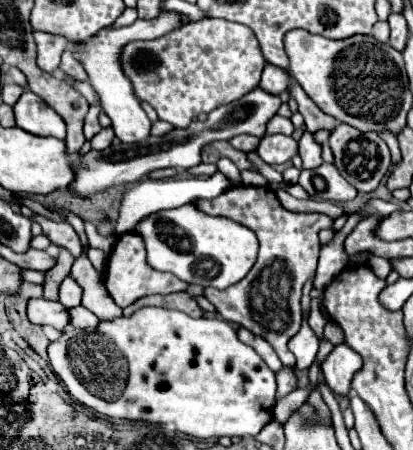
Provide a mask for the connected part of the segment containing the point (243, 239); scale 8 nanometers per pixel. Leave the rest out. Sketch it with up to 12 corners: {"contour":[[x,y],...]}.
{"contour":[[193,204],[135,232],[147,264],[223,290],[253,268],[257,236]]}

